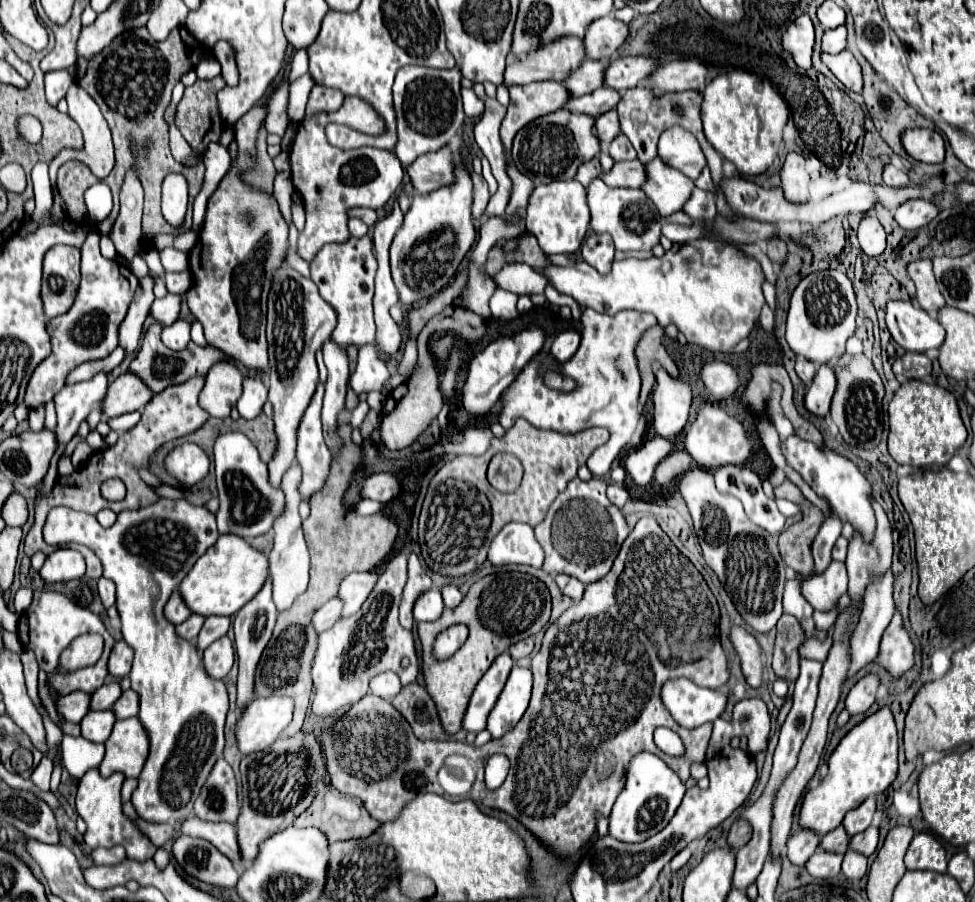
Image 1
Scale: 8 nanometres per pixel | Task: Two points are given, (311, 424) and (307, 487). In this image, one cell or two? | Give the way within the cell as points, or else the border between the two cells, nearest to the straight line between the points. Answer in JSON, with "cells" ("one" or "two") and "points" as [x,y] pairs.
{"cells":"one","points":[[314,444]]}

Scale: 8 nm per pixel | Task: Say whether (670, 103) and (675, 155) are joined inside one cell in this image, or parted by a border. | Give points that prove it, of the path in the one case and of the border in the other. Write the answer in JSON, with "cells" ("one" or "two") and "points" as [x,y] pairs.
{"cells":"two","points":[[658,155],[658,141],[661,134],[670,127],[677,125],[685,127],[685,130],[688,130],[697,139],[707,159],[707,167]]}

